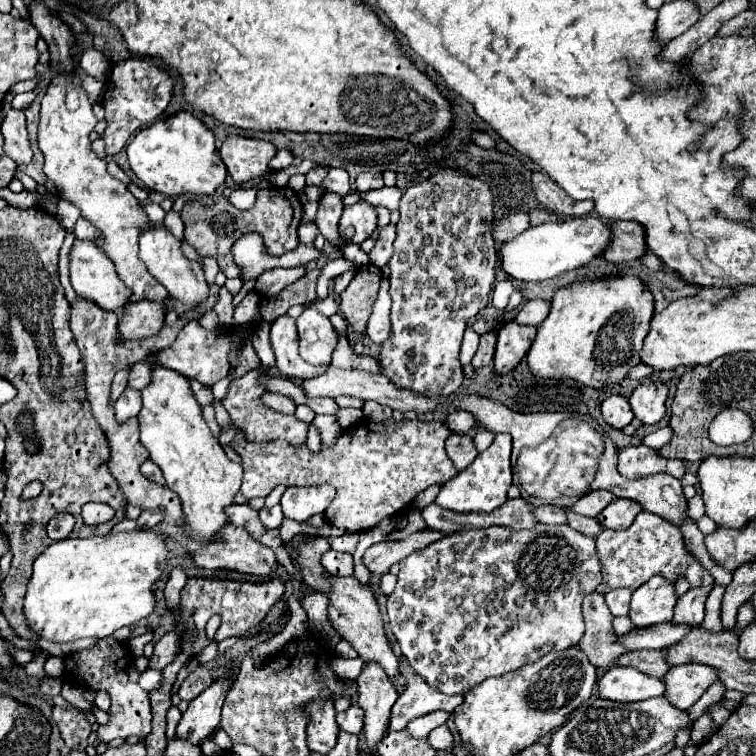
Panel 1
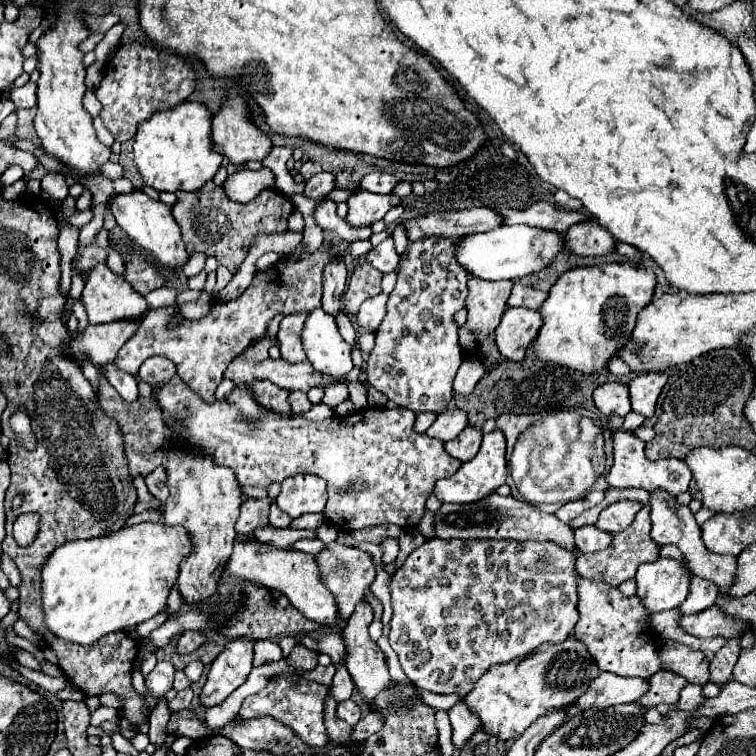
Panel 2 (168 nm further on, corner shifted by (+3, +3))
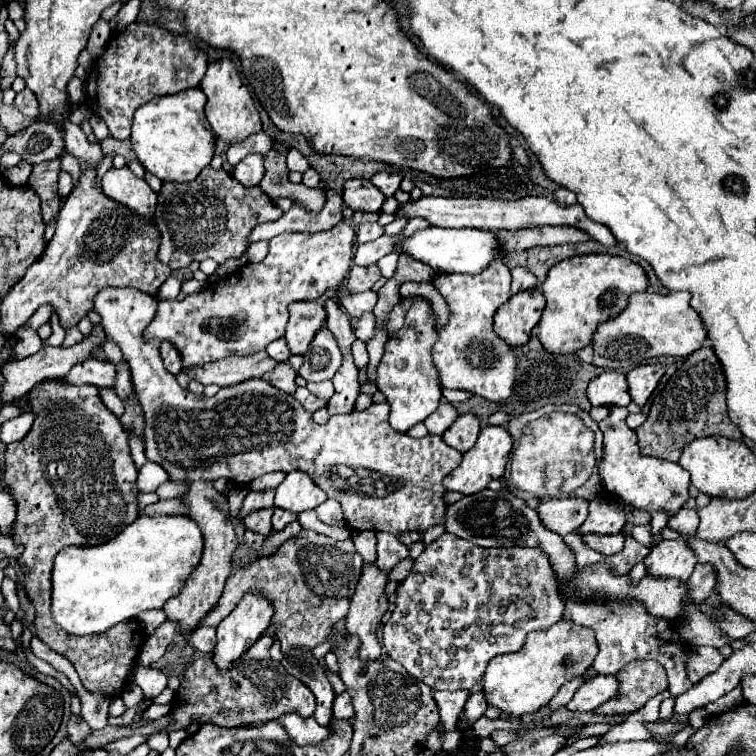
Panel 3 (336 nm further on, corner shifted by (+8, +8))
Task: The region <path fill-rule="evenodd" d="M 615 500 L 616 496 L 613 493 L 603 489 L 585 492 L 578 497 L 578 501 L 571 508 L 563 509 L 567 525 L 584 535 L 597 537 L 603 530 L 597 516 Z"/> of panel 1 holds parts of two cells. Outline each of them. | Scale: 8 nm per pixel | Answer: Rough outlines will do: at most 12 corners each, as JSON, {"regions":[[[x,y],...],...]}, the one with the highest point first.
{"regions":[[[603,489],[587,491],[571,510],[597,518],[616,496]],[[564,508],[567,525],[591,537],[602,532],[598,518]]]}

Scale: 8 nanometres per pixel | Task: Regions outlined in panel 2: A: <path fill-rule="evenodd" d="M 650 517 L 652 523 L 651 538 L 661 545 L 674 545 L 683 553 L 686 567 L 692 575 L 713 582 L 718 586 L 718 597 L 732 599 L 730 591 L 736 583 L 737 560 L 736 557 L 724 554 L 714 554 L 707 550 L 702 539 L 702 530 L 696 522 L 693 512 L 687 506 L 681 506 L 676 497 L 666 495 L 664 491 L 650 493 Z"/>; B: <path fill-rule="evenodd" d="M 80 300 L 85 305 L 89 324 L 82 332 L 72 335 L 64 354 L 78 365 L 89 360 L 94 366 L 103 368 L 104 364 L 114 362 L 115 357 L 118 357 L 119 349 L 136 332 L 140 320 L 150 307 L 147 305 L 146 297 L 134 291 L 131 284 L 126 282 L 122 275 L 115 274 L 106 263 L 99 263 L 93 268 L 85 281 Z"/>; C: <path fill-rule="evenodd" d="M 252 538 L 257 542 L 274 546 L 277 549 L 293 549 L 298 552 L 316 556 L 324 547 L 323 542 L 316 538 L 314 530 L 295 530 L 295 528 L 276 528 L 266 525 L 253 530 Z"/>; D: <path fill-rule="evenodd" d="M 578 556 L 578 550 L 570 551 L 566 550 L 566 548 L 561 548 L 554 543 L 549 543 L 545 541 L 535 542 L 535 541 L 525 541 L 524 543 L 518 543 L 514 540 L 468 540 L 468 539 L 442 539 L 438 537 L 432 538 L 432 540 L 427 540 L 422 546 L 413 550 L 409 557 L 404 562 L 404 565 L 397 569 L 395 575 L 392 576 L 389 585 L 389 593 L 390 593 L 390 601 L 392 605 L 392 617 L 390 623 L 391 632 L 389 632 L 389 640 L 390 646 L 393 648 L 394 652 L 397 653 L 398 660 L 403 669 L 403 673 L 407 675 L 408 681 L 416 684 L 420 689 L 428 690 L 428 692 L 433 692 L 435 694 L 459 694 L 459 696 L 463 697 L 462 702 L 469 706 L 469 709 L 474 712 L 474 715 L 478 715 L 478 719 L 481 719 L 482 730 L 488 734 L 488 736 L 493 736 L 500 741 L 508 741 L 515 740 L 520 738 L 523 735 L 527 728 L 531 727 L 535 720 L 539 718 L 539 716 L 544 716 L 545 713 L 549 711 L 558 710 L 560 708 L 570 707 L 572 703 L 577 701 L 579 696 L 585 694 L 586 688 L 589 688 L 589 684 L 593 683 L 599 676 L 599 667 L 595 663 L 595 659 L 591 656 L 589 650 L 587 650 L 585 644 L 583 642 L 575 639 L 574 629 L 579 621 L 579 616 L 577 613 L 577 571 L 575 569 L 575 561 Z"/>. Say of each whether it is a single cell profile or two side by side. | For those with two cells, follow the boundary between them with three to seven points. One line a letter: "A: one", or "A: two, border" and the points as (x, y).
A: one
B: two, border (139, 321), (117, 320), (89, 324)
C: two, border (315, 538), (299, 538), (291, 546), (292, 548)
D: two, border (572, 634), (561, 641), (543, 642), (530, 654), (523, 657), (495, 663), (463, 697)

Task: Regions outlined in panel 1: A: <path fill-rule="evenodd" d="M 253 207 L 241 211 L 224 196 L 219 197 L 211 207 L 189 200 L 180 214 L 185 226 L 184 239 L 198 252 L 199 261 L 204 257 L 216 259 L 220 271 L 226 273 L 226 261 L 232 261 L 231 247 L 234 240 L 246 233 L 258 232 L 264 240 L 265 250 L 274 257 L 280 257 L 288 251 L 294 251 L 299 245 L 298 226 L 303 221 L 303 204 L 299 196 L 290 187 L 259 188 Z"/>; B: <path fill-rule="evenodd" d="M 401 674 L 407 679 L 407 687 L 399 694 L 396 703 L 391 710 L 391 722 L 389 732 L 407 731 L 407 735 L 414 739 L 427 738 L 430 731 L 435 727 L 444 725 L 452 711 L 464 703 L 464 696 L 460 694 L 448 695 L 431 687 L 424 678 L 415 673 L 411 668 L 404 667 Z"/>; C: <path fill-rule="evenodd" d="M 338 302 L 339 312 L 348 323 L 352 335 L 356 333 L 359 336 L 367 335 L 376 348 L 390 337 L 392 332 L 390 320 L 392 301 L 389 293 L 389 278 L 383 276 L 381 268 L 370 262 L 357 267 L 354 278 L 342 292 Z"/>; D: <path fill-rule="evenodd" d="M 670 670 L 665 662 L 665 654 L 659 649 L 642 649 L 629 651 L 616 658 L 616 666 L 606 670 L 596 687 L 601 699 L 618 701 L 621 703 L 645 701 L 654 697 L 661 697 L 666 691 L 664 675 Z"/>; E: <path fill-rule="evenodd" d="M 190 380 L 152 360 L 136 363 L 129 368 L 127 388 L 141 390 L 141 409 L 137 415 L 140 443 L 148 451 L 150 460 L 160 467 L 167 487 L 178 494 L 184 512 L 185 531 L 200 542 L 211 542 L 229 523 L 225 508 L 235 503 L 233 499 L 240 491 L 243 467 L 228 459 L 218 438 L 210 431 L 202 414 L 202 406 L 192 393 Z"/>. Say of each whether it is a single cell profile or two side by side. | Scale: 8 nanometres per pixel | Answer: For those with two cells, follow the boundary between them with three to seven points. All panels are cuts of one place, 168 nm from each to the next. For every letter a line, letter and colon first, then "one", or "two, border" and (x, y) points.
A: one
B: two, border (450, 714), (446, 710), (432, 710), (412, 718), (405, 725), (405, 729)
C: two, border (383, 276), (367, 319), (365, 330), (367, 334)
D: two, border (616, 666), (632, 666), (662, 678)
E: two, border (150, 361), (150, 380), (140, 389)

